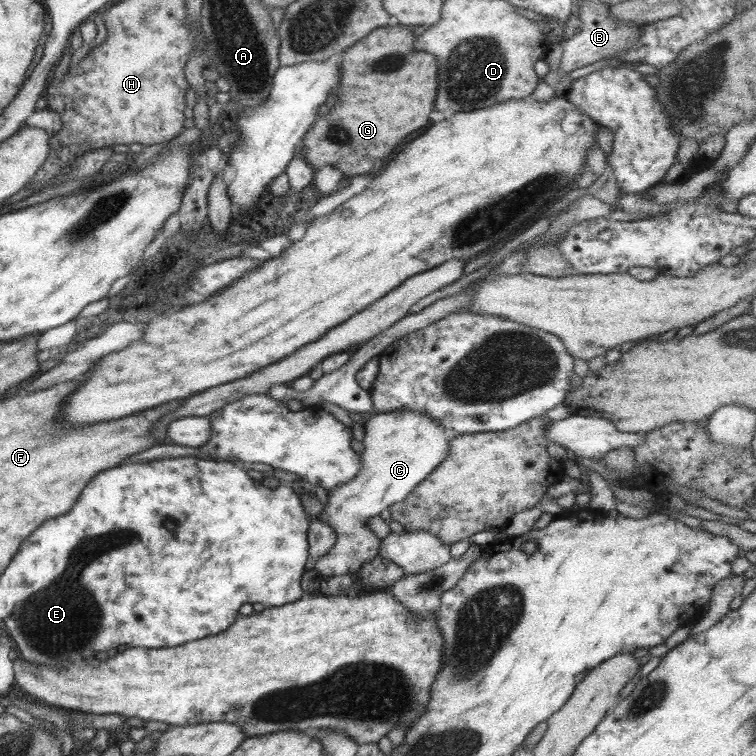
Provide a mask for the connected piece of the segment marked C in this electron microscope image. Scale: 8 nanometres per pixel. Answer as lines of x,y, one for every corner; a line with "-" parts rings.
413,410
372,414
363,423
363,430
361,469
350,481
329,491
327,503
323,505
322,519
334,530
336,539
312,569
321,577
353,575
365,562
378,556
380,539
365,525
367,518
377,516
381,510
408,496
447,456
449,441
455,436
427,414

